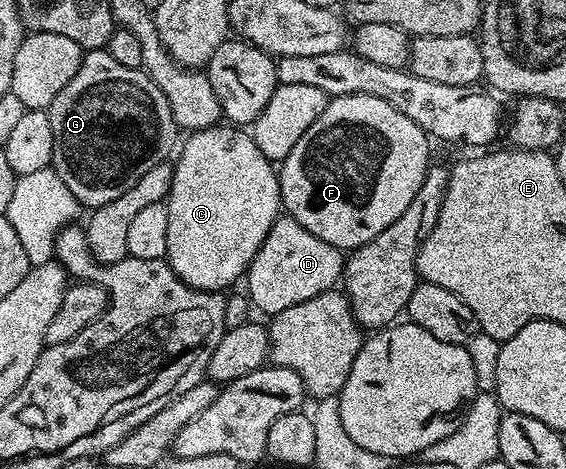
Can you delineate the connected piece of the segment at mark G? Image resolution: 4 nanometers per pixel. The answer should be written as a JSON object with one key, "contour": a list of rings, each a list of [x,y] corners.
{"contour":[[[91,49],[85,54],[68,87],[56,95],[48,110],[52,119],[54,159],[52,167],[64,179],[68,191],[76,195],[79,206],[90,205],[91,210],[100,208],[112,199],[120,199],[128,187],[141,179],[156,163],[167,160],[174,145],[174,136],[180,133],[178,124],[172,119],[172,107],[164,99],[164,91],[142,69],[129,69],[116,63],[105,49]]]}

